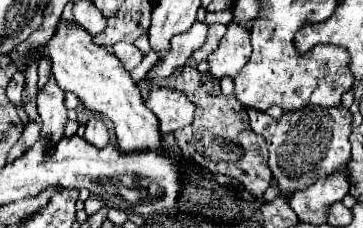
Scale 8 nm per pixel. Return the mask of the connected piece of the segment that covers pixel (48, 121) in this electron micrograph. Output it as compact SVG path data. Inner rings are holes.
M53 76L37 92L37 112L43 120L41 136L47 138L51 144L59 142L59 138L63 138L63 128L67 122L67 108L63 104L63 100L65 100L65 92L59 90Z

